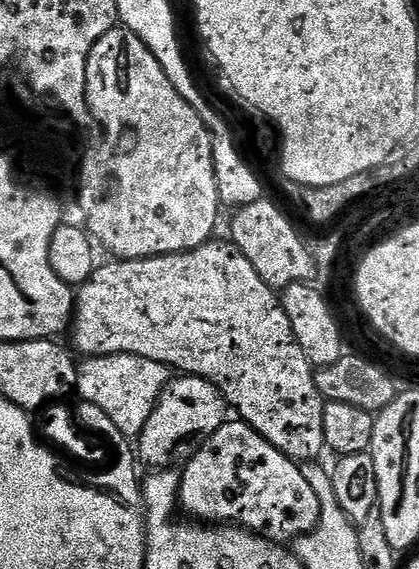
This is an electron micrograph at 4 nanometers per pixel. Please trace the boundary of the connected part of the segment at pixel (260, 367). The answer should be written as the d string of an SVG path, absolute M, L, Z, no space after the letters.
M211 242L202 244L199 248L194 248L190 252L177 252L167 256L149 256L143 260L119 260L117 258L109 261L111 264L95 267L94 273L86 279L86 283L81 285L76 292L76 303L74 315L72 317L72 333L74 332L73 351L79 357L98 357L112 355L136 355L140 358L151 359L152 362L162 363L167 368L178 374L187 376L199 376L204 378L212 386L216 386L222 392L227 405L234 408L239 417L250 427L255 428L276 450L280 450L287 458L295 462L314 462L319 459L321 452L327 451L326 439L324 438L324 410L326 404L322 399L320 390L314 381L315 369L304 358L304 350L296 342L296 334L292 330L292 322L288 322L288 314L284 314L279 293L275 289L267 286L256 274L252 262L244 258L244 254L239 248L235 248L233 243L217 244Z

